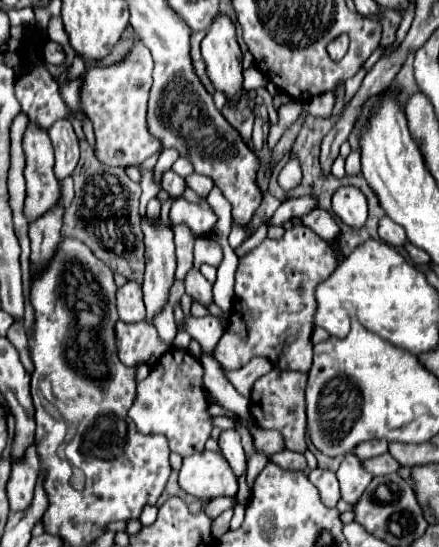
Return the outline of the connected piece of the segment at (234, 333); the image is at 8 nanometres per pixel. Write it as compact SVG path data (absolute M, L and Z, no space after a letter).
M303 224L291 226L289 230L285 230L285 234L279 240L265 238L257 248L245 254L239 260L235 274L235 298L233 298L235 302L229 314L229 324L225 334L215 346L217 362L227 370L237 370L245 366L251 358L263 356L279 370L295 370L307 374L311 370L311 358L313 358L313 342L311 342L313 286L329 278L329 274L333 274L333 270L339 266L341 260L343 260L343 252L339 248L339 240L331 242L329 246L327 240L323 240Z

